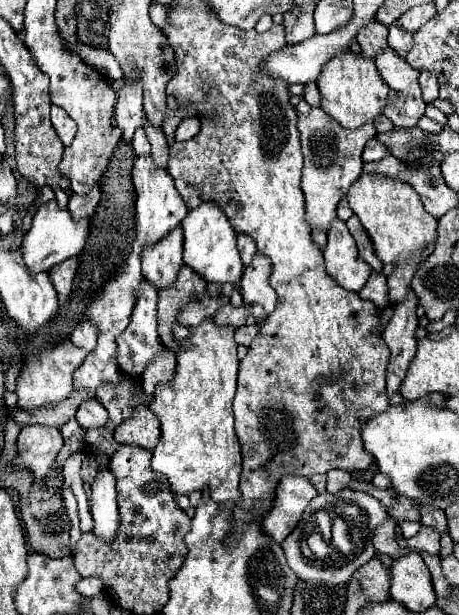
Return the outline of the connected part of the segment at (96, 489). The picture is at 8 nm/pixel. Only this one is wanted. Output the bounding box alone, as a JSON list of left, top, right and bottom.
[91,468,119,542]

